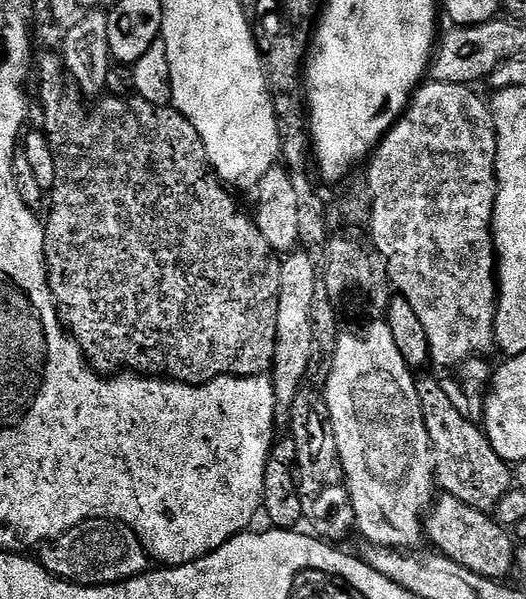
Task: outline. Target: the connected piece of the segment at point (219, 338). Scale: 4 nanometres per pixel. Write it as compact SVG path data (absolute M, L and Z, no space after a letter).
M55 52L36 58L35 77L41 80L41 109L45 112L43 132L53 152L55 183L47 201L49 218L44 218L45 269L49 273L49 290L57 302L57 316L70 337L77 342L92 372L98 369L127 367L134 374L158 379L182 381L185 385L206 385L220 377L260 377L268 374L275 359L277 320L279 319L279 271L282 258L259 231L256 221L237 206L226 183L214 173L207 151L195 127L169 105L156 105L136 95L105 95L94 109L85 106L81 89L66 72L62 58Z

